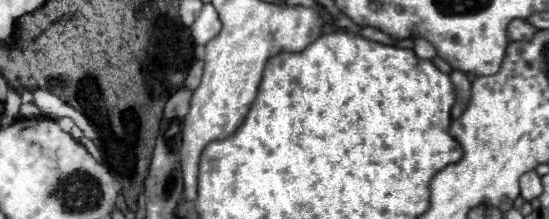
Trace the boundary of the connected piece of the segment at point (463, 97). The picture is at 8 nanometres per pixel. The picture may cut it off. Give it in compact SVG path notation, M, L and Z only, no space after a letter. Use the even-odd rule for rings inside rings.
M452 70L450 78L452 78L454 90L456 90L456 104L454 104L452 116L458 118L464 112L464 108L466 108L466 104L470 100L470 80L468 80L468 76L464 72L458 72L458 70Z

